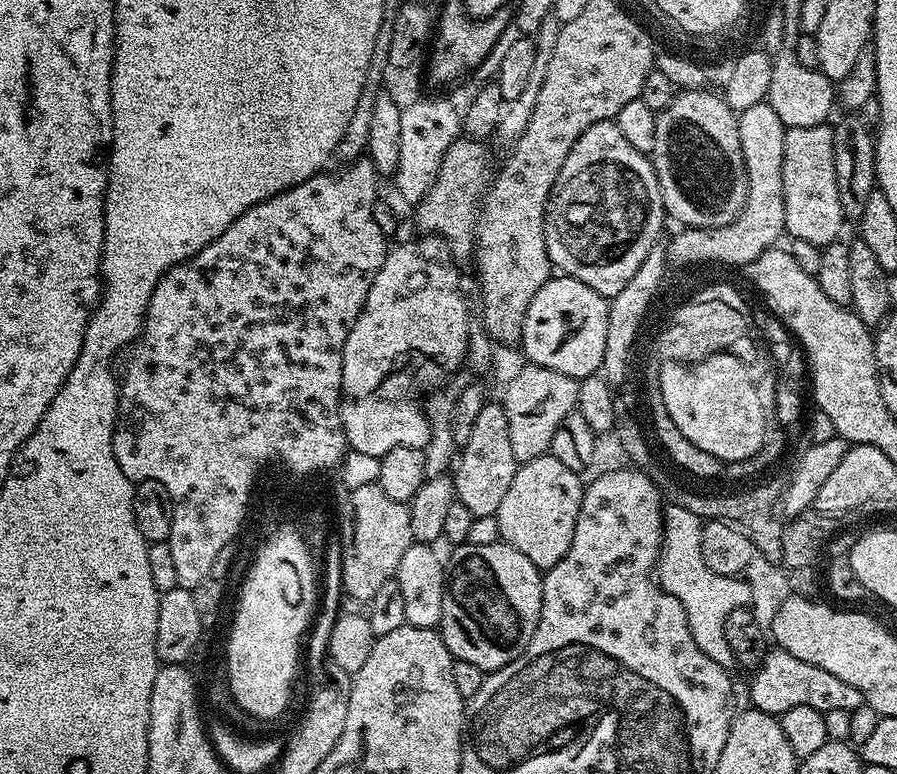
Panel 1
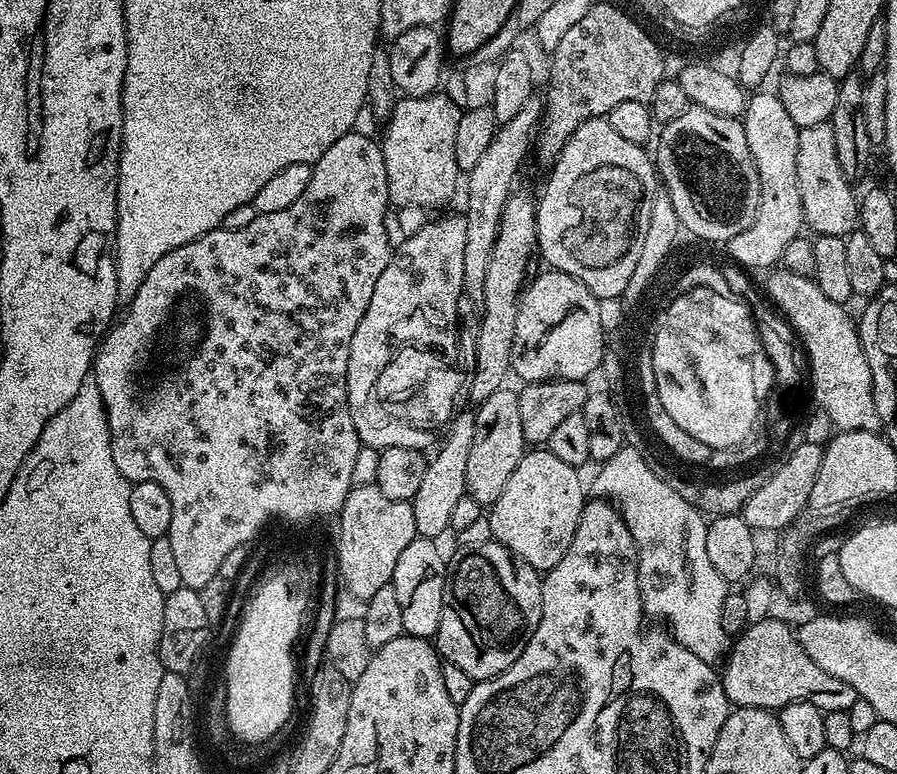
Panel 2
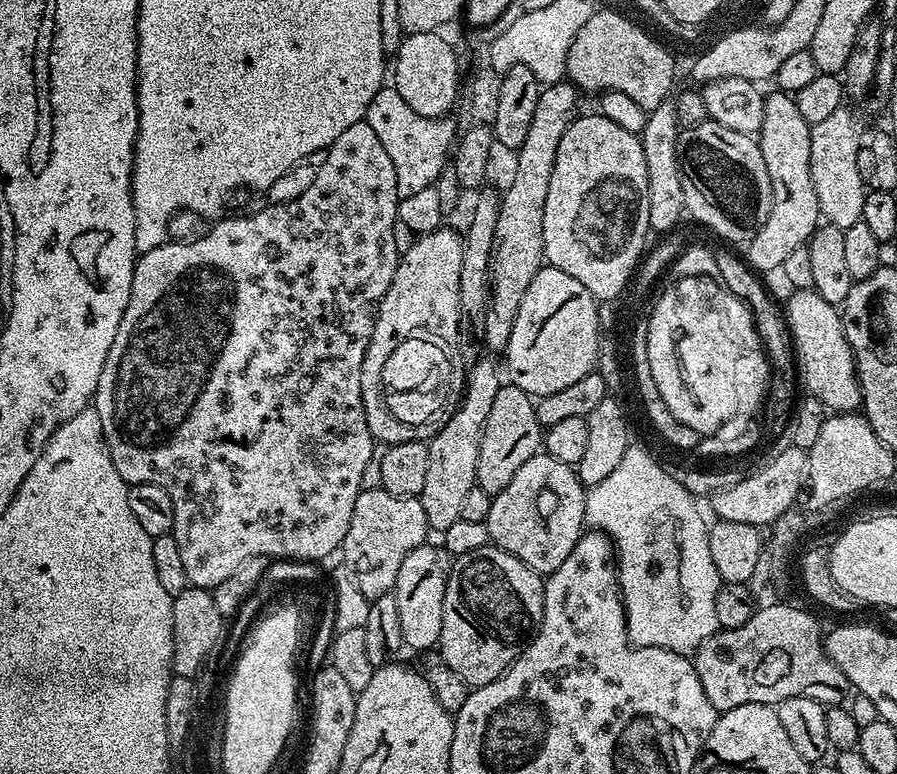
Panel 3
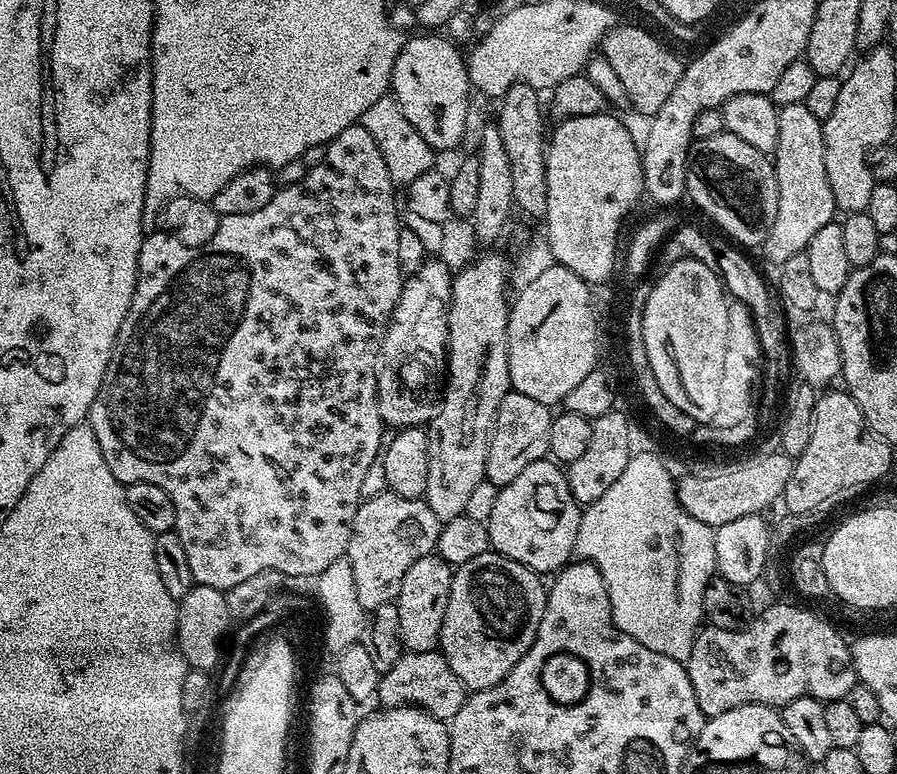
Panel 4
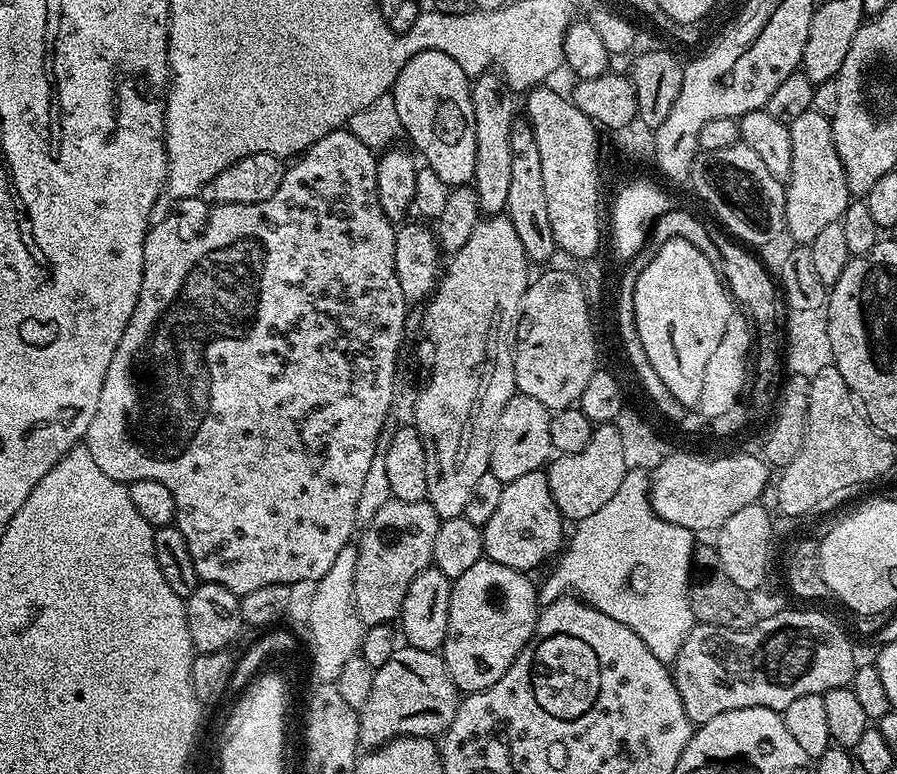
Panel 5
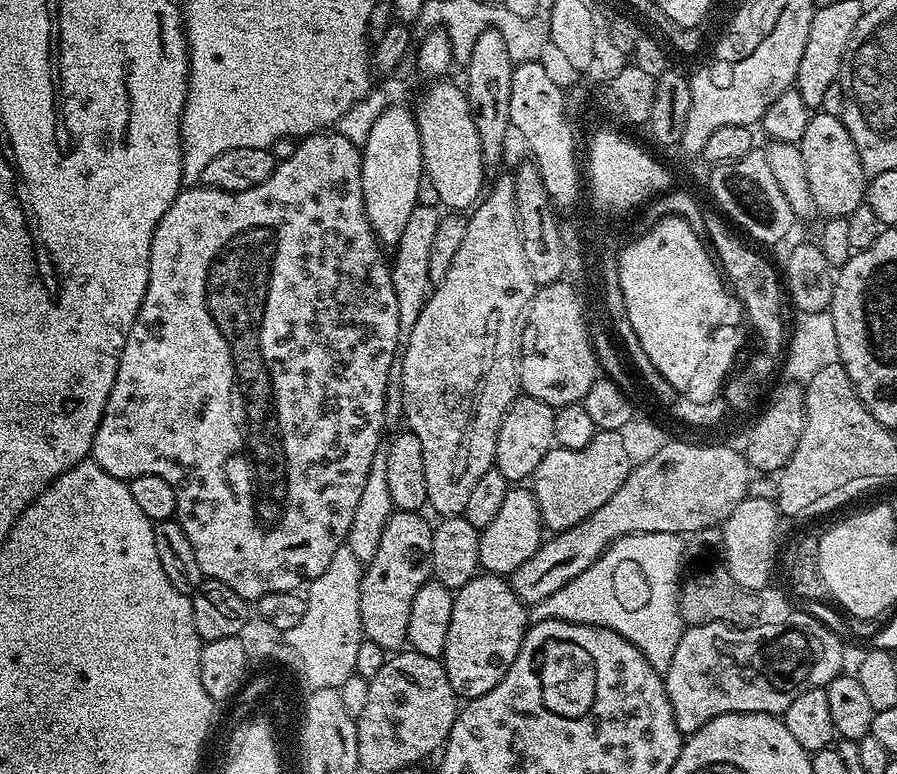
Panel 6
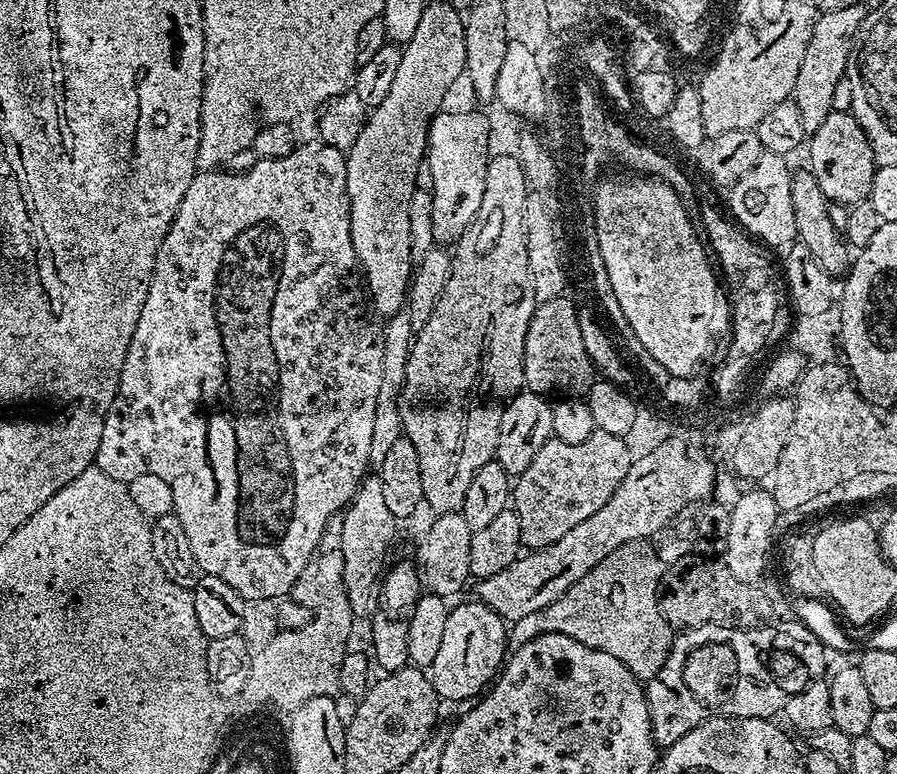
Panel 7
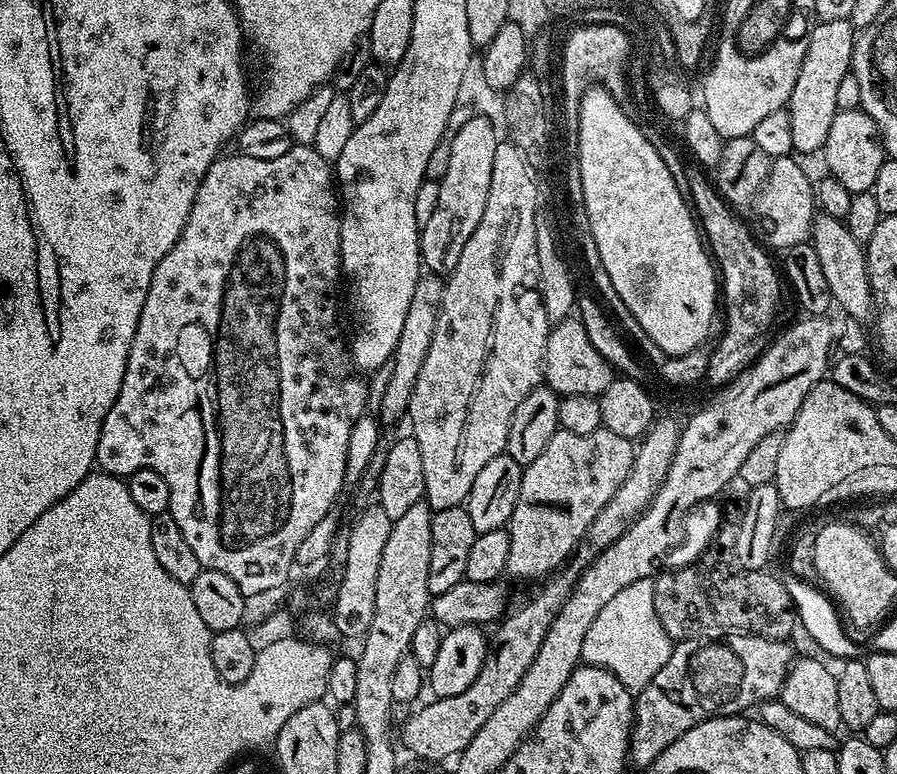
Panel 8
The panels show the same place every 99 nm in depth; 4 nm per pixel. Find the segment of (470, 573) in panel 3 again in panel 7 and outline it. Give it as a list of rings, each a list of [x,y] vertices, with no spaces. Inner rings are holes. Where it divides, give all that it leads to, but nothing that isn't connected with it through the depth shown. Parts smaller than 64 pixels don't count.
[[[475,598],[469,600],[469,604],[460,604],[457,608],[455,605],[449,611],[446,630],[442,634],[442,647],[438,649],[430,669],[436,695],[444,702],[471,701],[479,697],[495,681],[506,660],[506,621],[488,604],[482,604]]]

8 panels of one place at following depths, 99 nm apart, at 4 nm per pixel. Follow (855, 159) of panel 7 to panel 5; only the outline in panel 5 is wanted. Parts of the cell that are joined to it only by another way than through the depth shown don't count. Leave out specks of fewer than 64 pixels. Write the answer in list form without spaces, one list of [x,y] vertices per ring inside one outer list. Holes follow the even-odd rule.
[[[811,111],[794,118],[788,129],[794,158],[790,164],[790,178],[784,189],[784,226],[787,235],[792,235],[797,245],[807,246],[825,226],[840,222],[850,203],[850,193],[846,170],[842,170],[842,158],[838,158],[838,150],[834,146],[831,119]]]

